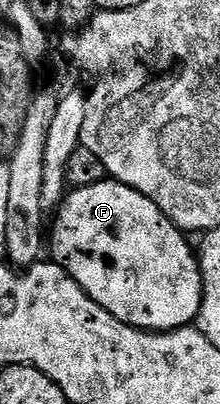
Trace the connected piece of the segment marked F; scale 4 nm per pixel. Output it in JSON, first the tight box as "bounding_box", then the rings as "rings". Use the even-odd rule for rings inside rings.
{"bounding_box":[49,180,203,332],"rings":[[[108,180],[106,182],[98,182],[97,184],[89,184],[89,188],[81,188],[80,190],[72,189],[64,197],[63,203],[59,206],[55,215],[57,215],[55,218],[55,227],[52,230],[50,227],[49,230],[50,257],[58,266],[65,268],[65,272],[69,272],[69,276],[73,276],[73,280],[77,280],[79,287],[98,306],[105,308],[105,312],[109,312],[127,326],[152,332],[182,330],[183,327],[192,325],[198,319],[201,300],[203,299],[203,277],[199,271],[199,259],[196,251],[193,249],[193,246],[191,250],[190,244],[187,243],[188,235],[170,222],[165,216],[165,212],[161,212],[161,208],[157,208],[157,204],[153,204],[153,200],[149,200],[144,194],[137,192],[133,188],[129,188],[125,184]]]}

